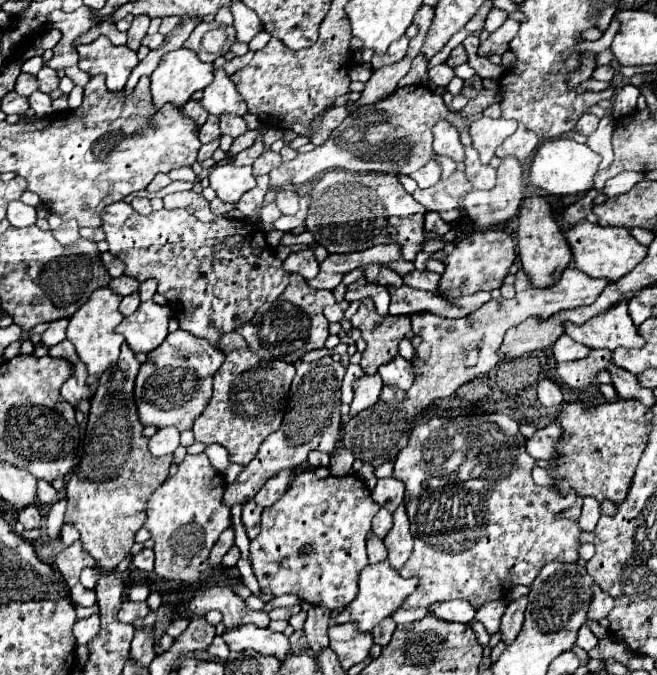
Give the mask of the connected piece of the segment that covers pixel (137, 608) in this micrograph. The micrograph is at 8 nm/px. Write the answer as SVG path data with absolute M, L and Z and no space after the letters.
M124 602L120 612L118 612L118 620L126 622L126 624L134 624L136 618L144 618L150 612L146 602Z

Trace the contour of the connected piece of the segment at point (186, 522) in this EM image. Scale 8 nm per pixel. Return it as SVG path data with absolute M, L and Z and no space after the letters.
M186 454L178 464L178 472L160 484L146 506L144 528L152 534L156 552L156 574L166 580L184 584L196 584L204 576L212 576L214 570L204 566L208 554L218 536L230 524L230 508L224 504L224 478L210 464L208 456Z

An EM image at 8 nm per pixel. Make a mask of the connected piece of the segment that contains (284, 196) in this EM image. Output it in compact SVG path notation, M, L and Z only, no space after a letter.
M280 190L276 200L282 214L296 214L298 212L298 194L292 190Z

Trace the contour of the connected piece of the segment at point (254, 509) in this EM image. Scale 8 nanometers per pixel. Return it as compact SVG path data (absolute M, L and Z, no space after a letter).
M248 500L242 506L242 522L250 540L254 540L260 532L260 514L262 514L262 508L254 500Z

